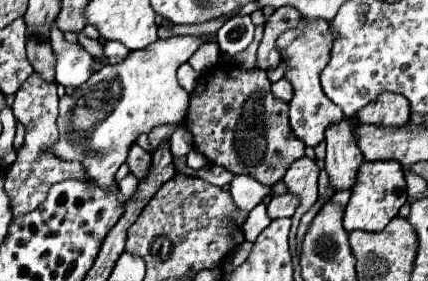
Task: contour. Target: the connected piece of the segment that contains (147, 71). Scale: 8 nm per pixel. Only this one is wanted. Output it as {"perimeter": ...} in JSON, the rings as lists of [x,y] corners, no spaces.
{"perimeter":[[[175,36],[129,52],[127,60],[105,66],[73,94],[59,100],[59,140],[47,148],[57,158],[81,162],[87,178],[103,188],[111,188],[115,172],[127,160],[131,144],[139,134],[149,134],[155,126],[183,122],[189,92],[177,82],[177,68],[185,64],[203,42],[197,36]]]}

